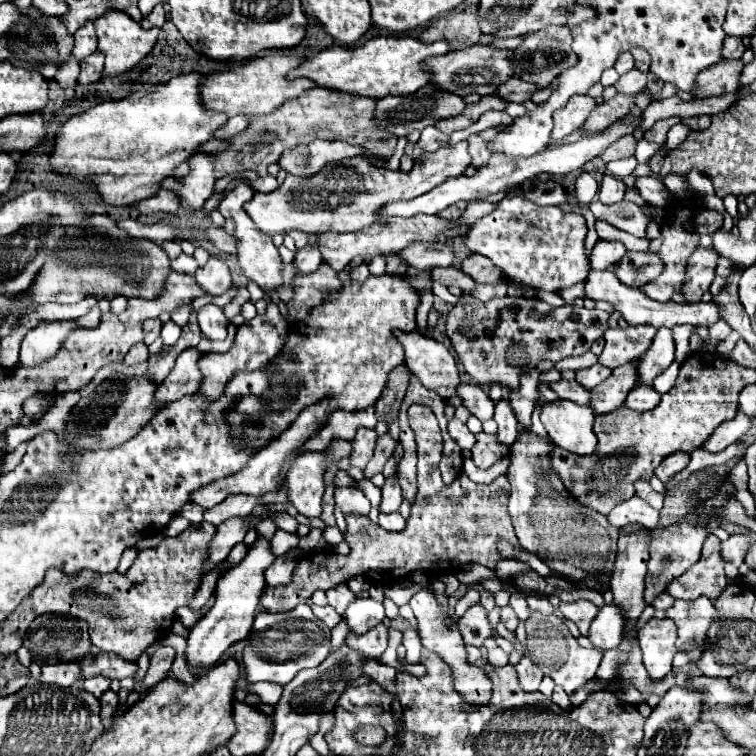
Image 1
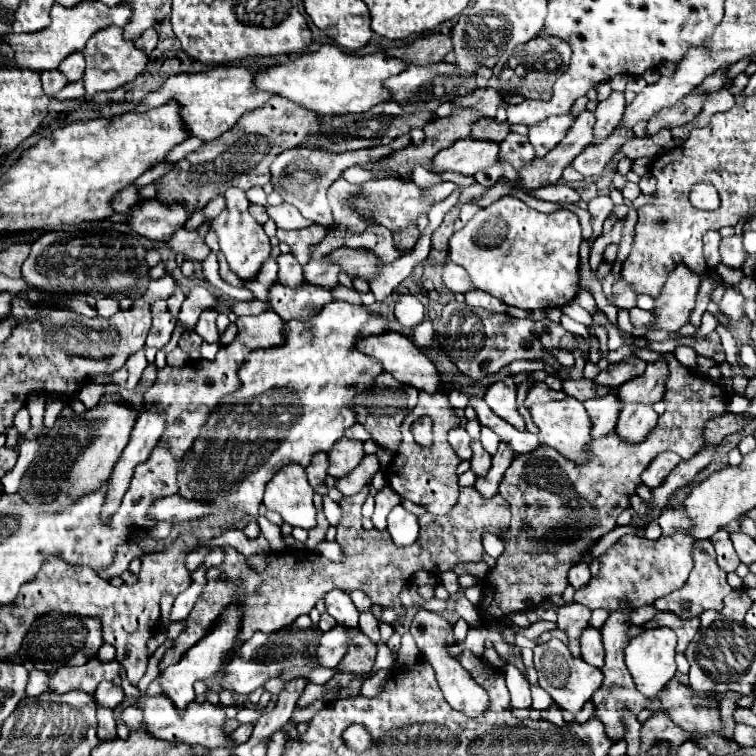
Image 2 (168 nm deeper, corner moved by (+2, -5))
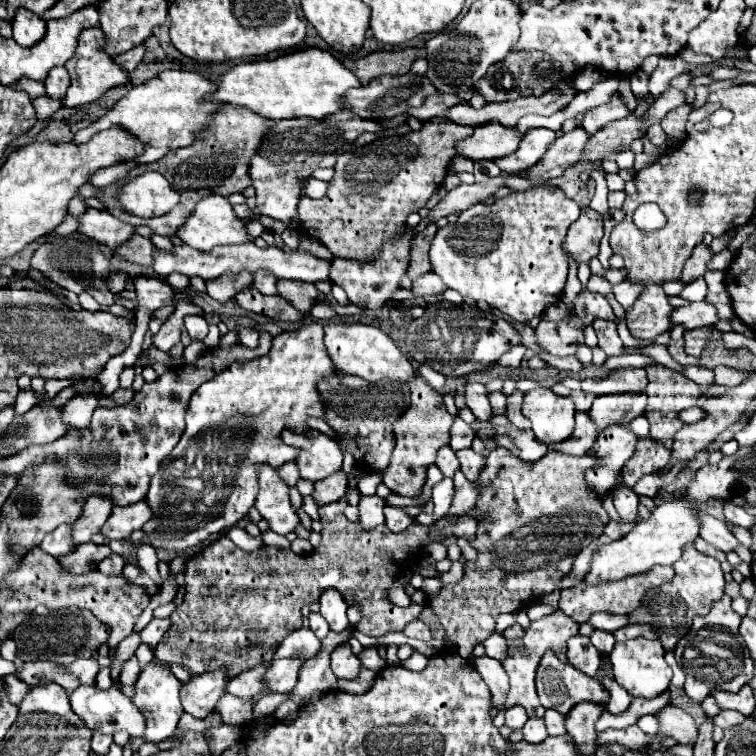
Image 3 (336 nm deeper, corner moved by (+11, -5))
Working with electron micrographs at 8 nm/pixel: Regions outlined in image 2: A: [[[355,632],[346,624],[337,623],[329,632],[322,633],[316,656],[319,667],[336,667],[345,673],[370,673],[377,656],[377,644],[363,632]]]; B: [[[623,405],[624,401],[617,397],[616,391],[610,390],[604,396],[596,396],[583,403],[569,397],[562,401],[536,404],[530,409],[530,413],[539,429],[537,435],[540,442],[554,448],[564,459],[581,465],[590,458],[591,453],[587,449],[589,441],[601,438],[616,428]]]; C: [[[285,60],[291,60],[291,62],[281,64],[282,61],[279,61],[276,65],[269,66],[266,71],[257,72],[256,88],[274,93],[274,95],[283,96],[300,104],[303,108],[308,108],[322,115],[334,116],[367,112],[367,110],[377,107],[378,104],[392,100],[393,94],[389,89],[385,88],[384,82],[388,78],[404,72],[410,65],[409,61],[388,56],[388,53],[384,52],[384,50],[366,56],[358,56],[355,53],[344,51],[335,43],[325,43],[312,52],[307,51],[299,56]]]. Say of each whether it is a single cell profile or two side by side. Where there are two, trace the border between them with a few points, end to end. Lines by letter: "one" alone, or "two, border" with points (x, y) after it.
A: two, border (351, 639), (348, 642), (346, 652), (336, 667)
B: two, border (583, 403), (590, 420), (590, 436), (592, 438)
C: one

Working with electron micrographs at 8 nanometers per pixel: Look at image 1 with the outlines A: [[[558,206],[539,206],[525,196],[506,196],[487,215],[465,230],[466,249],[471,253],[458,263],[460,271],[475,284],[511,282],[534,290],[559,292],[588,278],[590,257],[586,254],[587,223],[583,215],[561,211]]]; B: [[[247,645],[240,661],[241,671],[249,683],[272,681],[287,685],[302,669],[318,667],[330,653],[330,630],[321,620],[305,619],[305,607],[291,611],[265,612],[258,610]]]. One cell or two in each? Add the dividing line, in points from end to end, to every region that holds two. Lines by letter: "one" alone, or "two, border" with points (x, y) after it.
A: two, border (471, 254), (477, 253), (487, 257), (500, 270), (501, 275), (506, 280)
B: one

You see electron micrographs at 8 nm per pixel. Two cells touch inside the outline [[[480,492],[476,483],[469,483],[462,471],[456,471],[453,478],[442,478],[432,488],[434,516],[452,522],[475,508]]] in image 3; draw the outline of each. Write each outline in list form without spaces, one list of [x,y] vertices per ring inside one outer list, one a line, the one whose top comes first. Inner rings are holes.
[[[456,471],[455,476],[453,476],[453,483],[455,493],[445,516],[445,520],[451,522],[475,508],[477,495],[481,492],[476,483],[468,482],[462,471]]]
[[[442,478],[440,482],[434,484],[432,488],[432,502],[434,503],[434,516],[444,518],[451,506],[454,497],[453,478]]]

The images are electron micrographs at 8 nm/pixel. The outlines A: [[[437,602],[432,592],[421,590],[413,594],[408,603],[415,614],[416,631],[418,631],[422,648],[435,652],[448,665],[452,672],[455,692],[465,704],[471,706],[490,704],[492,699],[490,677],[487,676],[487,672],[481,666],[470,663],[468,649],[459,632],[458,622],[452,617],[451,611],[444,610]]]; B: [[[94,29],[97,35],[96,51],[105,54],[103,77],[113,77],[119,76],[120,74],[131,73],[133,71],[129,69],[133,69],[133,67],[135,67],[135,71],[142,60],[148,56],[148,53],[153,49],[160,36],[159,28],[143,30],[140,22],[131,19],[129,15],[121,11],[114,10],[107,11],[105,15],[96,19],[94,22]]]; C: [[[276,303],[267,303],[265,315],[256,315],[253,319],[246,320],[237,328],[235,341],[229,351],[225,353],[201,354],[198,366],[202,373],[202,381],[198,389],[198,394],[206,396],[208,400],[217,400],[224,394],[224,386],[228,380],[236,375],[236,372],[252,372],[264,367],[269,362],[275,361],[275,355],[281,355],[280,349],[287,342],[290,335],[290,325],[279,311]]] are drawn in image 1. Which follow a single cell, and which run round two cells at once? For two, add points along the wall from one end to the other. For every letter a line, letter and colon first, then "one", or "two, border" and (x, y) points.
A: one
B: one
C: one

